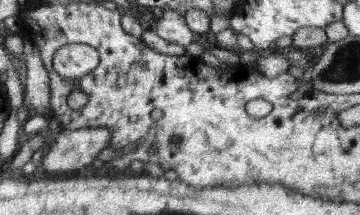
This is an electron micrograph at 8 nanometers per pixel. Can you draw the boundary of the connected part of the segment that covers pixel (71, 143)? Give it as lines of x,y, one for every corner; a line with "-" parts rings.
109,128
63,130
56,141
46,147
39,173
51,176
72,175
75,171
89,171
90,163
109,146

